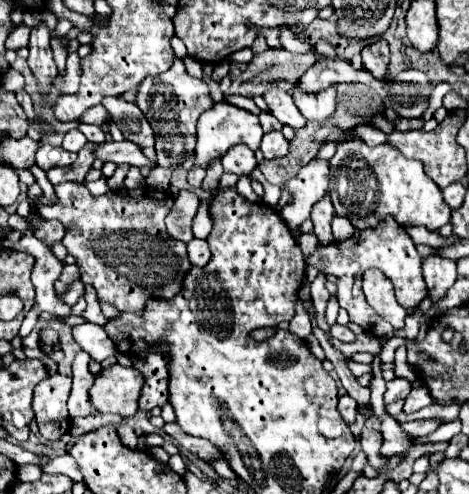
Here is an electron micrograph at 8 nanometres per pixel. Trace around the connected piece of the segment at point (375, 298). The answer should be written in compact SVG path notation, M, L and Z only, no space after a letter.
M375 268L367 270L363 276L363 292L367 296L369 306L381 318L385 318L393 328L403 328L405 308L401 308L397 304L393 284L391 284L391 280L387 280L387 276L383 276L383 272L379 272Z

